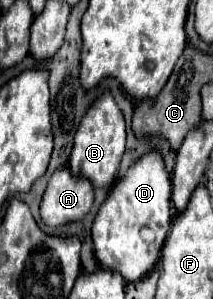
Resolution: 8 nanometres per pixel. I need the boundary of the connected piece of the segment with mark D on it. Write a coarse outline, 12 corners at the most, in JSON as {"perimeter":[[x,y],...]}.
{"perimeter":[[157,149],[117,179],[93,221],[105,269],[139,281],[173,219]]}

